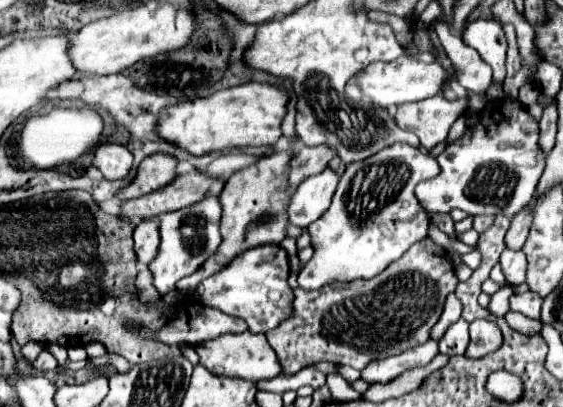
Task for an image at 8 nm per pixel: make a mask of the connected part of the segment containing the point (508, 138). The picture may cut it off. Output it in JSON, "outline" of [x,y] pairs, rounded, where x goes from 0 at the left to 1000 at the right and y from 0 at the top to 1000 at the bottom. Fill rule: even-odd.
{"outline":[[[929,260],[908,290],[890,290],[876,305],[847,300],[819,339],[794,354],[776,398],[783,403],[783,428],[737,462],[762,531],[815,511],[837,531],[897,526],[911,536],[947,491],[968,413],[968,373],[957,359],[957,300]]]}

